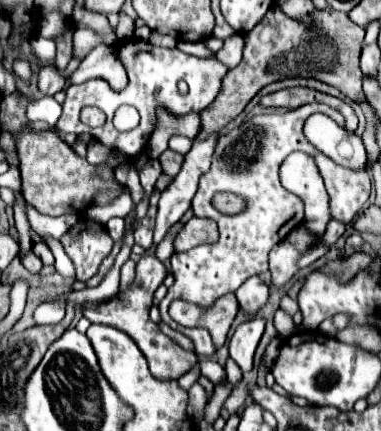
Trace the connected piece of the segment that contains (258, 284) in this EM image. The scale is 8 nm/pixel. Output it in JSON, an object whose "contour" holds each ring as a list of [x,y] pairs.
{"contour":[[[251,277],[235,291],[235,295],[239,301],[239,313],[253,317],[267,303],[269,289],[261,277]]]}

